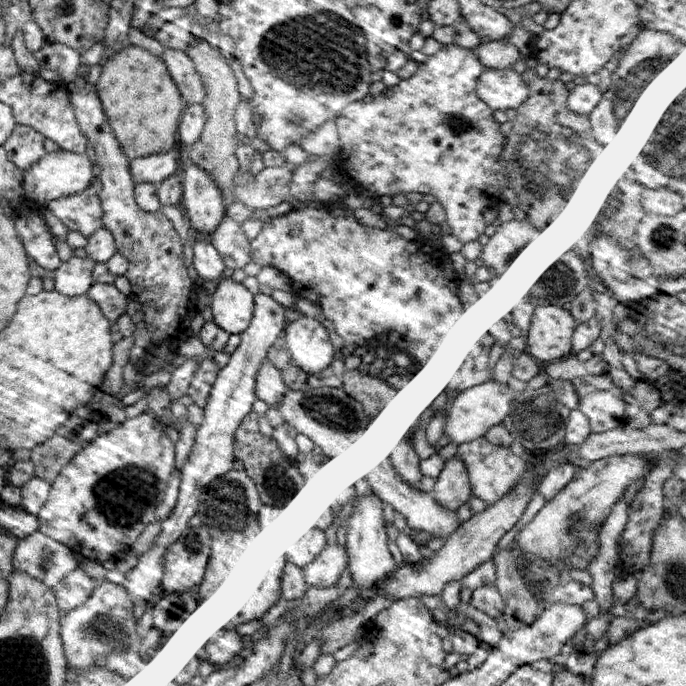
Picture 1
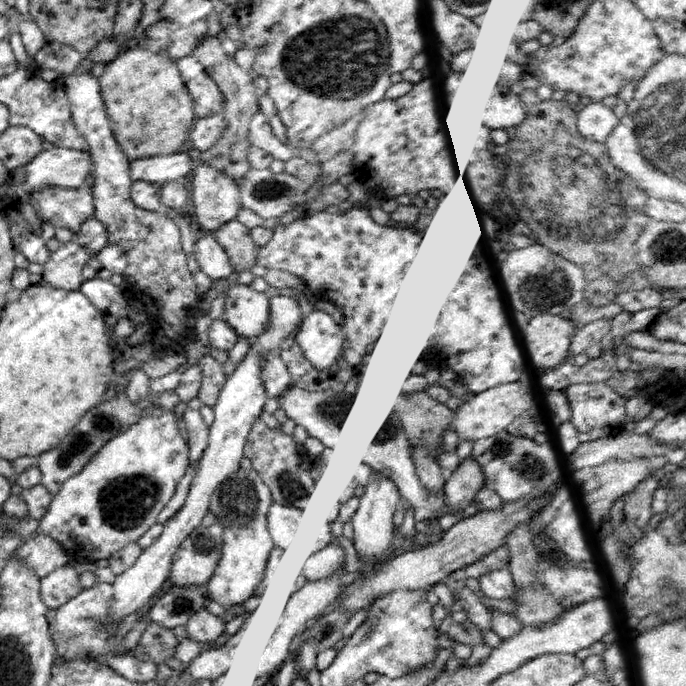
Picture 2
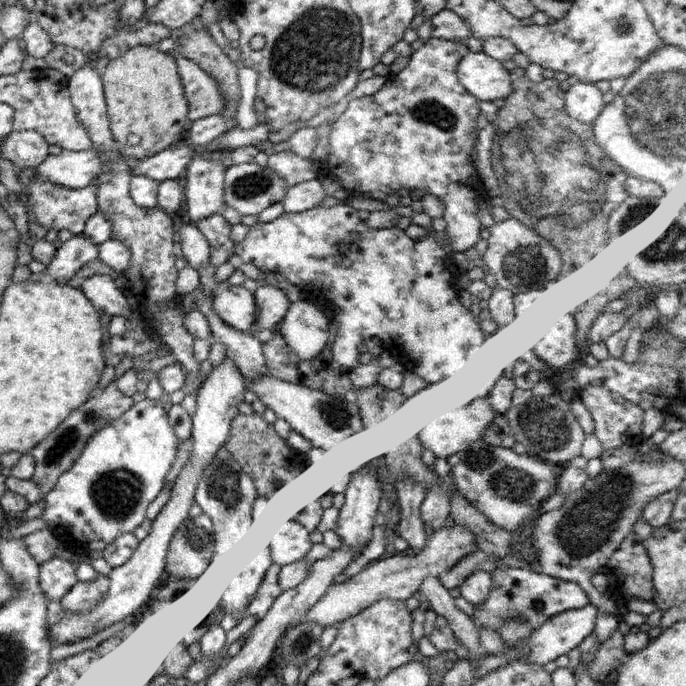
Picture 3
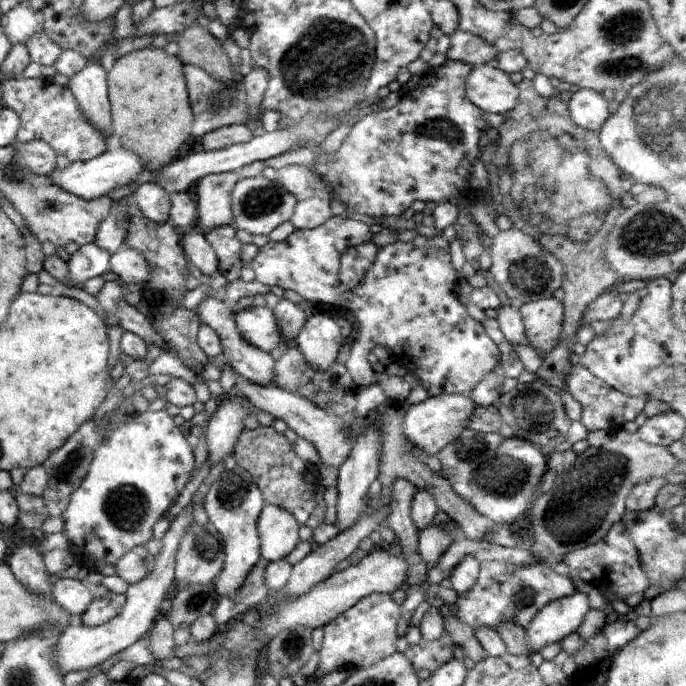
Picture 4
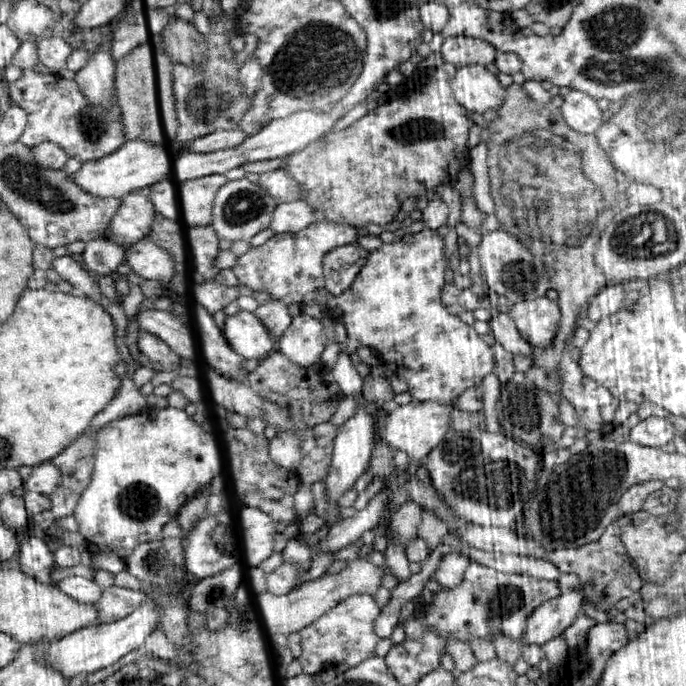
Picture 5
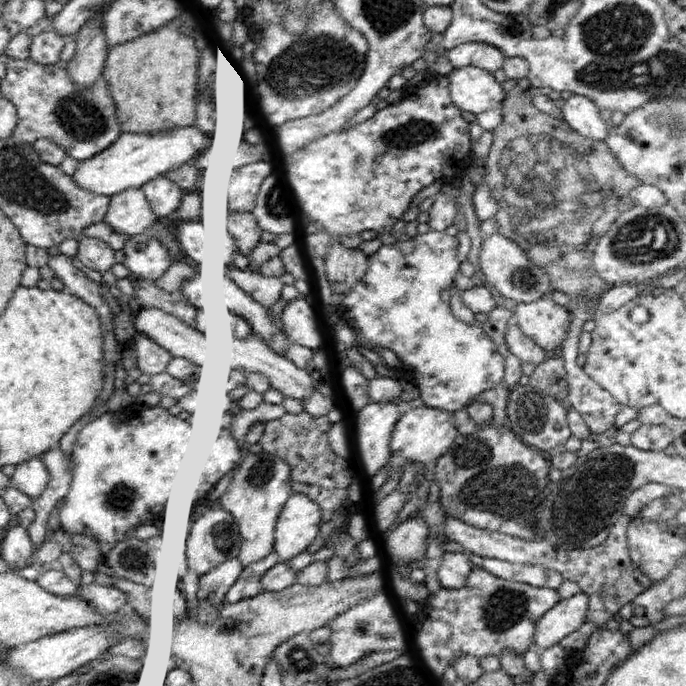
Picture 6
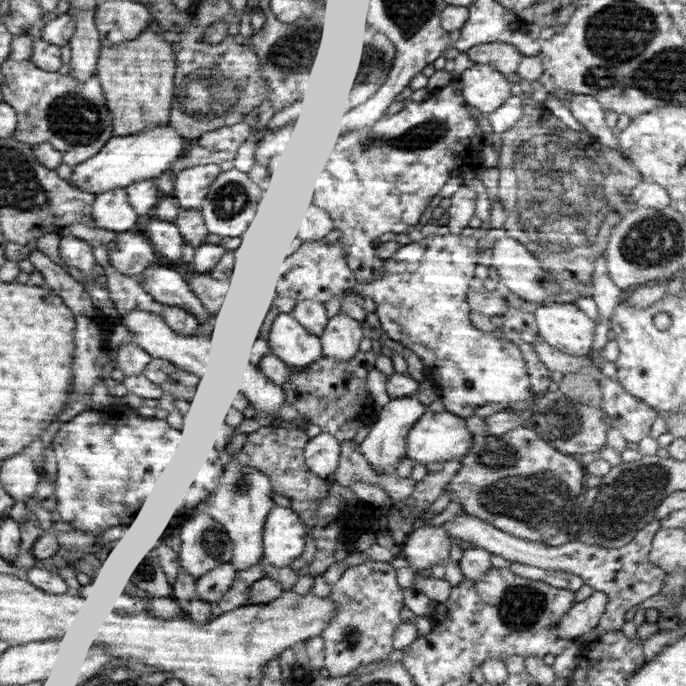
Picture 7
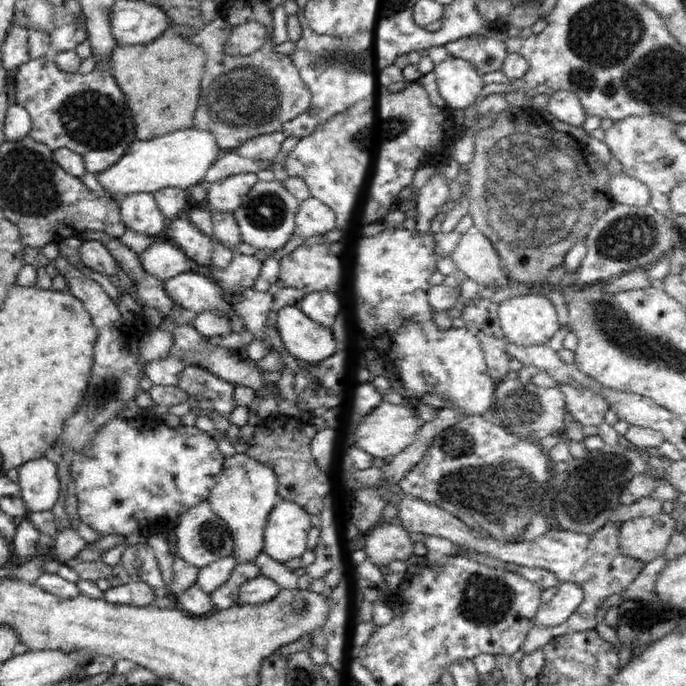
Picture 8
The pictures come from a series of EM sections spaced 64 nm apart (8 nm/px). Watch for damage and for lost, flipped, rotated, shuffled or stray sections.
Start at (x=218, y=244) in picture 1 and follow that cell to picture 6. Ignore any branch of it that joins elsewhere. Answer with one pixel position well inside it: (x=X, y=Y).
(x=246, y=236)

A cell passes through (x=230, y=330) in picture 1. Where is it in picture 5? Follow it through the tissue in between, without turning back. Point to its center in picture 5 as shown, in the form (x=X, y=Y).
(x=248, y=338)

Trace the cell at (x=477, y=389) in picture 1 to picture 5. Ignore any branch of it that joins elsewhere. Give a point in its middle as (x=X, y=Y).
(x=417, y=429)

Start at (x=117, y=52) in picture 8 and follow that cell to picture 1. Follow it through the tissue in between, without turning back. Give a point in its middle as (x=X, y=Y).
(x=137, y=92)

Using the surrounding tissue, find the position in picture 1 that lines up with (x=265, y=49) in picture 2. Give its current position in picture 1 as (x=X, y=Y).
(x=243, y=37)

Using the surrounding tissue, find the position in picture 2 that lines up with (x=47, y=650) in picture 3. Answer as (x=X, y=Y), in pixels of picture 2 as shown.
(x=44, y=660)

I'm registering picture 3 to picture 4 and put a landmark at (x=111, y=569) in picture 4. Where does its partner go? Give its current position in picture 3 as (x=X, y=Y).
(x=95, y=552)

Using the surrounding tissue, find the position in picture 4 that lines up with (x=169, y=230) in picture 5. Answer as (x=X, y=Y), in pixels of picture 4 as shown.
(x=153, y=233)

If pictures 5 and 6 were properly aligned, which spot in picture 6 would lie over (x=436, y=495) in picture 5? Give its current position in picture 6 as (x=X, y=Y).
(x=447, y=501)

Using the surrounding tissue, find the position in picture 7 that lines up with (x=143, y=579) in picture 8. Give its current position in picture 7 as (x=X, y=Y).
(x=147, y=584)

